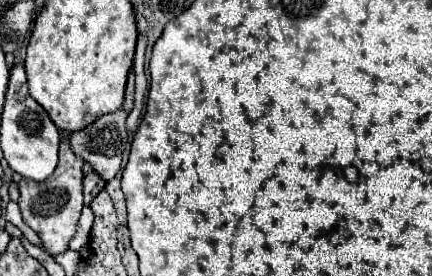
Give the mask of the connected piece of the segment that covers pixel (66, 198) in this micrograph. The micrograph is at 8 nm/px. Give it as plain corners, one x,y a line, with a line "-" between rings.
60,132
60,162
46,184
36,184
28,178
20,180
20,212
24,222
40,236
44,250
58,256
68,250
68,242
76,234
76,224
82,210
82,160
66,146
68,132

